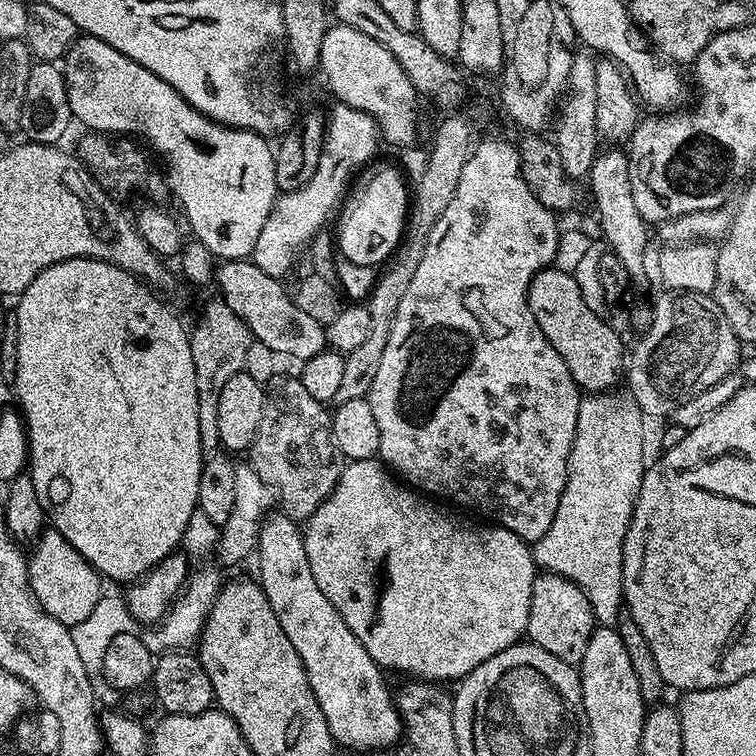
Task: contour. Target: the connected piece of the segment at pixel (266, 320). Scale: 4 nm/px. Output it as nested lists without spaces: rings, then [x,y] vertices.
[[[251,259],[225,260],[215,269],[215,287],[220,287],[219,295],[225,304],[244,320],[255,340],[270,346],[277,357],[293,356],[296,362],[314,358],[314,354],[325,351],[325,325],[314,322],[310,314],[298,310],[295,299],[283,288],[275,276],[258,270]]]

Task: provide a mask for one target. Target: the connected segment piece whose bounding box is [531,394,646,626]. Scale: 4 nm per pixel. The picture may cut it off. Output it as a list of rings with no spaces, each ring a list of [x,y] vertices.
[[[588,394],[578,406],[578,426],[574,446],[568,459],[568,477],[558,514],[550,522],[550,530],[531,545],[537,569],[556,572],[577,584],[586,594],[597,625],[612,626],[624,608],[624,583],[622,582],[622,550],[626,530],[630,526],[632,511],[642,486],[646,467],[644,460],[644,423],[646,417],[631,394],[611,400],[608,394]]]

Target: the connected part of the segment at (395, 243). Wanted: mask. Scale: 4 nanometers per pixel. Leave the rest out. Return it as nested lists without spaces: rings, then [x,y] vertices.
[[[369,163],[355,177],[339,209],[339,255],[350,258],[350,262],[358,262],[362,266],[383,265],[399,249],[410,211],[410,188],[409,185],[408,188],[404,185],[403,174],[392,164],[376,163]]]

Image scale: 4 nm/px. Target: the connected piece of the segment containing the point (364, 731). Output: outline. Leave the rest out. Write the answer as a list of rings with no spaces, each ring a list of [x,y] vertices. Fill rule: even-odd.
[[[283,514],[269,515],[260,525],[259,556],[258,582],[264,587],[266,602],[274,609],[286,638],[290,638],[298,658],[302,658],[310,690],[314,690],[314,698],[322,706],[333,741],[341,749],[364,752],[367,748],[388,748],[399,736],[401,739],[405,726],[394,692],[388,689],[385,673],[370,658],[366,646],[342,622],[342,614],[334,610],[330,598],[318,590],[314,574],[310,574],[301,525]]]

